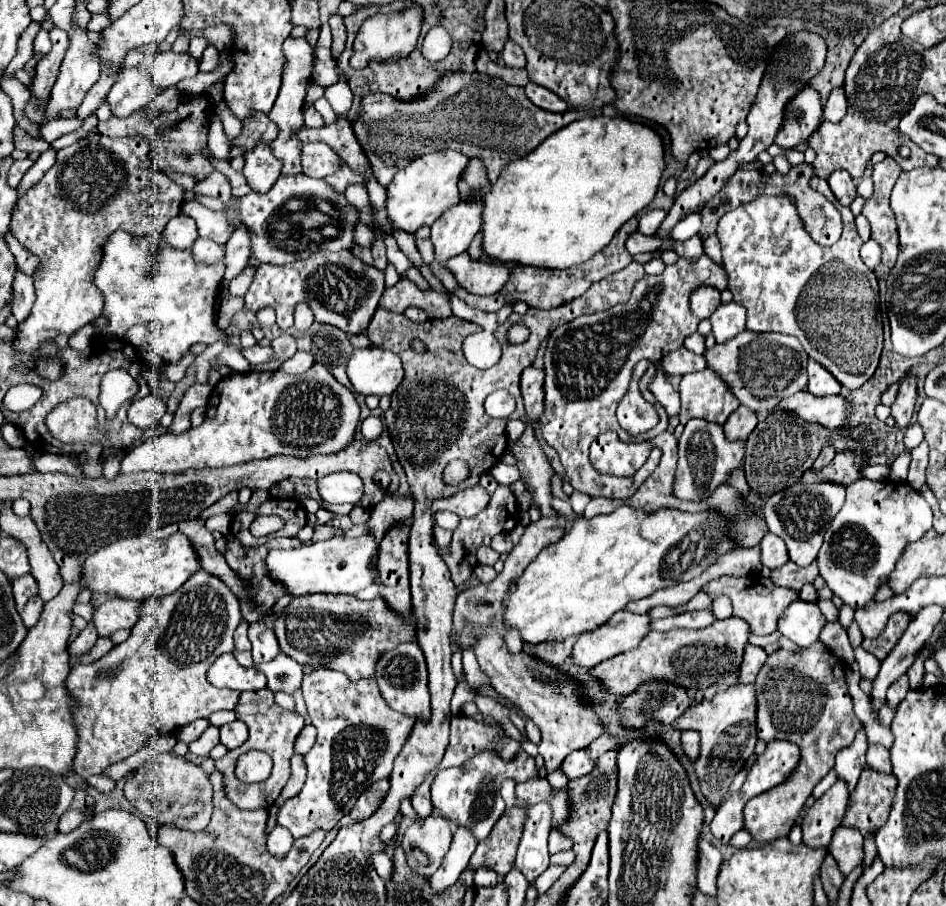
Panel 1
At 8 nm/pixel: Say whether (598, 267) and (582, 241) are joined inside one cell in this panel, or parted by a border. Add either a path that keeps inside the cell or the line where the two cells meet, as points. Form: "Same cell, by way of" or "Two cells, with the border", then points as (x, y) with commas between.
Two cells, with the border (553, 269), (567, 269), (592, 260), (596, 253), (599, 253), (612, 241), (616, 231), (621, 228)

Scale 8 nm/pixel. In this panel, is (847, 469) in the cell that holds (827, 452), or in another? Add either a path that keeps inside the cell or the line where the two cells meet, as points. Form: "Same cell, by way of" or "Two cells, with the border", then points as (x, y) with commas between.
Two cells, with the border (811, 470), (816, 473), (822, 471), (824, 467), (827, 467), (834, 460), (834, 457), (837, 455), (838, 451)

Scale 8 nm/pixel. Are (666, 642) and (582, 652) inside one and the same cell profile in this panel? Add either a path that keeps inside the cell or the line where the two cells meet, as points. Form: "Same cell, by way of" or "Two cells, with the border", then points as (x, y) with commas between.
Two cells, with the border (591, 668), (612, 657), (616, 657), (620, 653), (636, 649), (643, 642), (644, 637), (647, 637), (648, 633), (651, 633), (653, 630)

